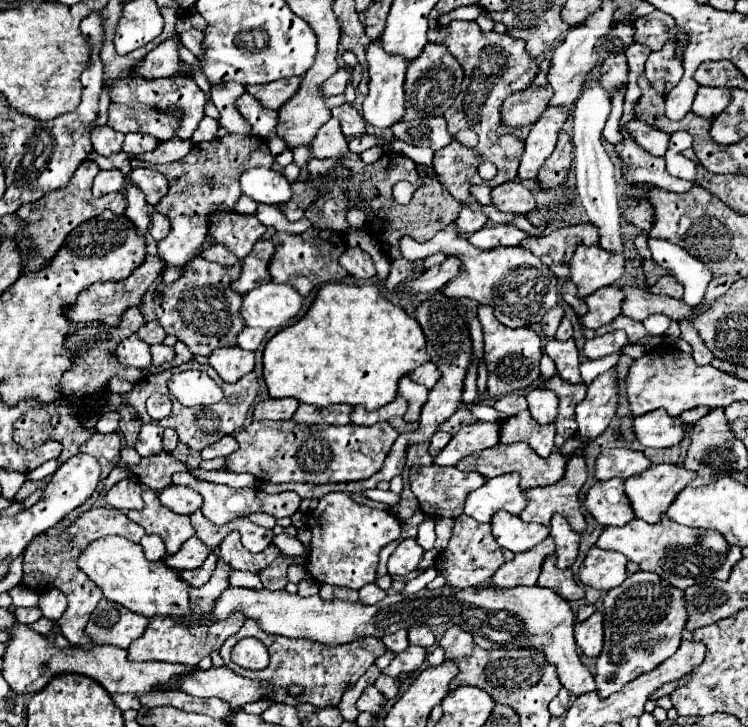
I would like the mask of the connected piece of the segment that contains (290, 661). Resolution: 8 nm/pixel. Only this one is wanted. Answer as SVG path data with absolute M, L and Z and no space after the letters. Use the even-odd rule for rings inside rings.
M247 619L247 623L233 637L257 637L259 641L263 641L269 649L271 663L263 671L247 671L247 669L235 665L233 661L229 661L229 649L233 647L233 643L231 643L231 639L227 639L225 645L221 647L221 657L223 657L225 665L231 667L241 677L267 683L269 689L277 687L277 691L269 691L267 697L275 703L287 703L293 707L301 705L301 703L311 703L315 707L337 707L345 689L353 687L361 679L361 675L365 675L365 671L375 663L375 659L387 651L385 645L381 643L381 639L373 639L373 637L357 639L347 645L327 647L327 645L321 645L321 643L309 641L309 639L289 639L289 637L281 637L281 635L267 635L265 631L261 631L257 627L257 623L253 623L253 619ZM289 683L299 683L305 689L305 693L301 697L287 695L285 687Z

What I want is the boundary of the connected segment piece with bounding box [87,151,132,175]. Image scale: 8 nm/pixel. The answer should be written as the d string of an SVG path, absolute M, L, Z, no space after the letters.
M92 151L88 155L87 159L95 161L98 164L99 168L102 170L119 169L125 175L128 175L132 170L130 157L123 151L120 151L108 158L95 153L95 151Z

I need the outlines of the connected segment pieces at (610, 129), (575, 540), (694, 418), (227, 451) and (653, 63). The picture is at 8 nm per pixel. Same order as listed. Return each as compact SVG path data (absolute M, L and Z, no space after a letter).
M621 91L615 93L613 109L611 109L611 113L602 132L604 139L613 145L623 140L619 128L620 120L623 115L623 95L625 95L625 93L621 93Z
M553 515L551 519L551 537L557 543L557 567L559 569L567 569L575 563L577 553L579 553L579 533L575 533L569 523L565 523L565 519L561 515Z
M695 407L695 409L689 409L689 411L685 411L683 415L681 415L681 419L685 421L685 423L689 423L689 425L695 425L701 417L705 417L709 413L709 409L707 407Z
M225 435L221 441L217 441L217 443L209 445L209 447L205 447L205 449L201 451L201 457L203 457L203 459L227 457L227 455L231 455L233 451L237 451L237 441L235 441L235 437Z
M667 43L661 51L651 53L645 63L645 77L657 93L669 95L669 91L681 81L683 65L675 57L675 45Z

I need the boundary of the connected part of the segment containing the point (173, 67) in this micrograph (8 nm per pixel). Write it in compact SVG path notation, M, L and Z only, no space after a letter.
M173 35L167 41L163 41L159 47L155 47L145 61L137 67L139 77L169 77L181 67L179 59L179 37Z

